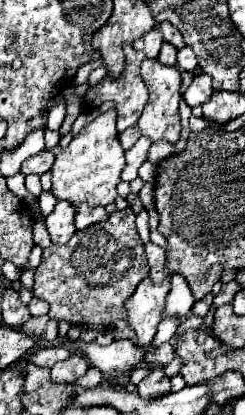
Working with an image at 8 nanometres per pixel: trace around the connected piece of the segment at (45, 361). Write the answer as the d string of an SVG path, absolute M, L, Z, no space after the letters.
M56 345L56 347L46 347L46 349L32 353L28 357L28 361L38 365L38 367L52 367L56 361L62 361L62 359L68 359L68 357L72 357L72 351L62 347L62 345Z

